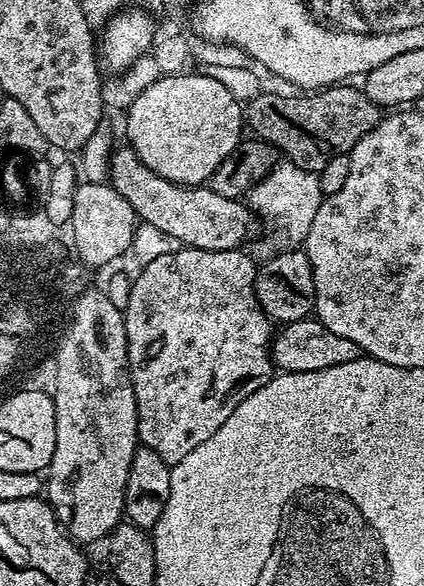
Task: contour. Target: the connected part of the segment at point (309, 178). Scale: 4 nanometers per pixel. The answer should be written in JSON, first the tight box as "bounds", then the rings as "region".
{"bounds":[252,160,324,251],"region":[[[282,160],[261,182],[256,183],[252,197],[255,202],[252,206],[253,213],[259,219],[266,218],[267,224],[270,225],[270,242],[275,251],[280,251],[305,243],[308,228],[312,228],[312,220],[316,220],[316,212],[324,195],[318,183],[317,173]]]}

